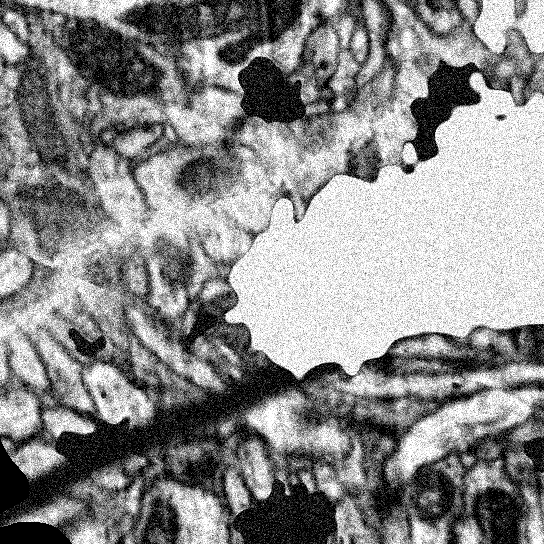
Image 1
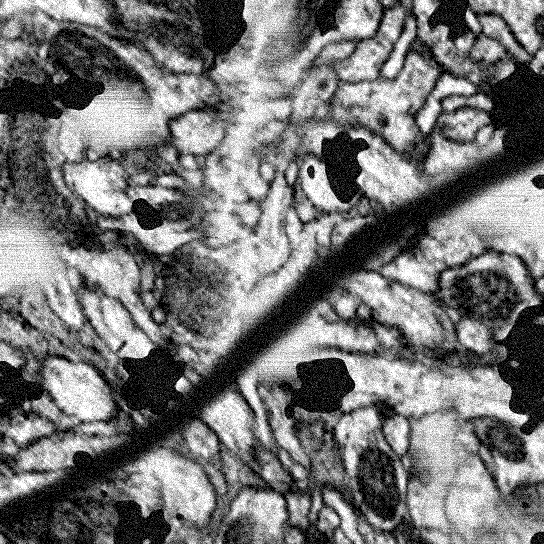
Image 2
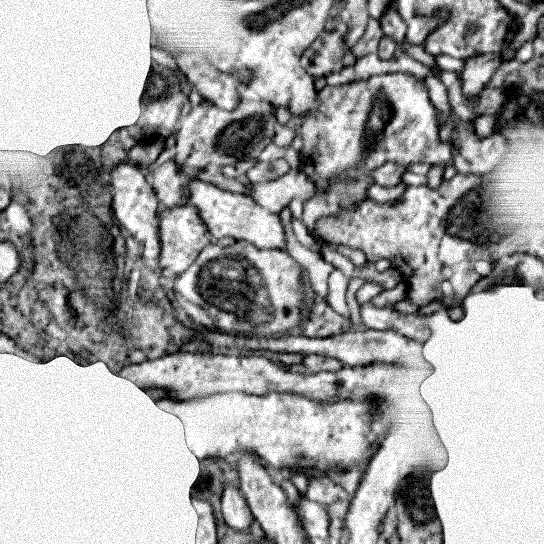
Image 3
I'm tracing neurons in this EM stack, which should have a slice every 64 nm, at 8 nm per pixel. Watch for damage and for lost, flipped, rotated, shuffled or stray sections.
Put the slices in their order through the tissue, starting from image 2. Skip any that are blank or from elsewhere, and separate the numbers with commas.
2, 1, 3

